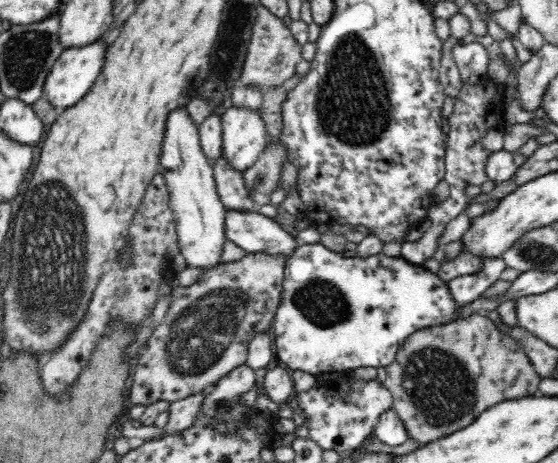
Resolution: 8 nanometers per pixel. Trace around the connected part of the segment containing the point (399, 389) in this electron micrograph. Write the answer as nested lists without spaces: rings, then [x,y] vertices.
[[[473,314],[469,318],[414,332],[401,345],[395,360],[386,366],[383,383],[391,391],[392,409],[404,422],[410,438],[425,444],[469,426],[484,410],[500,402],[540,396],[541,379],[519,340],[498,328],[487,314]]]

